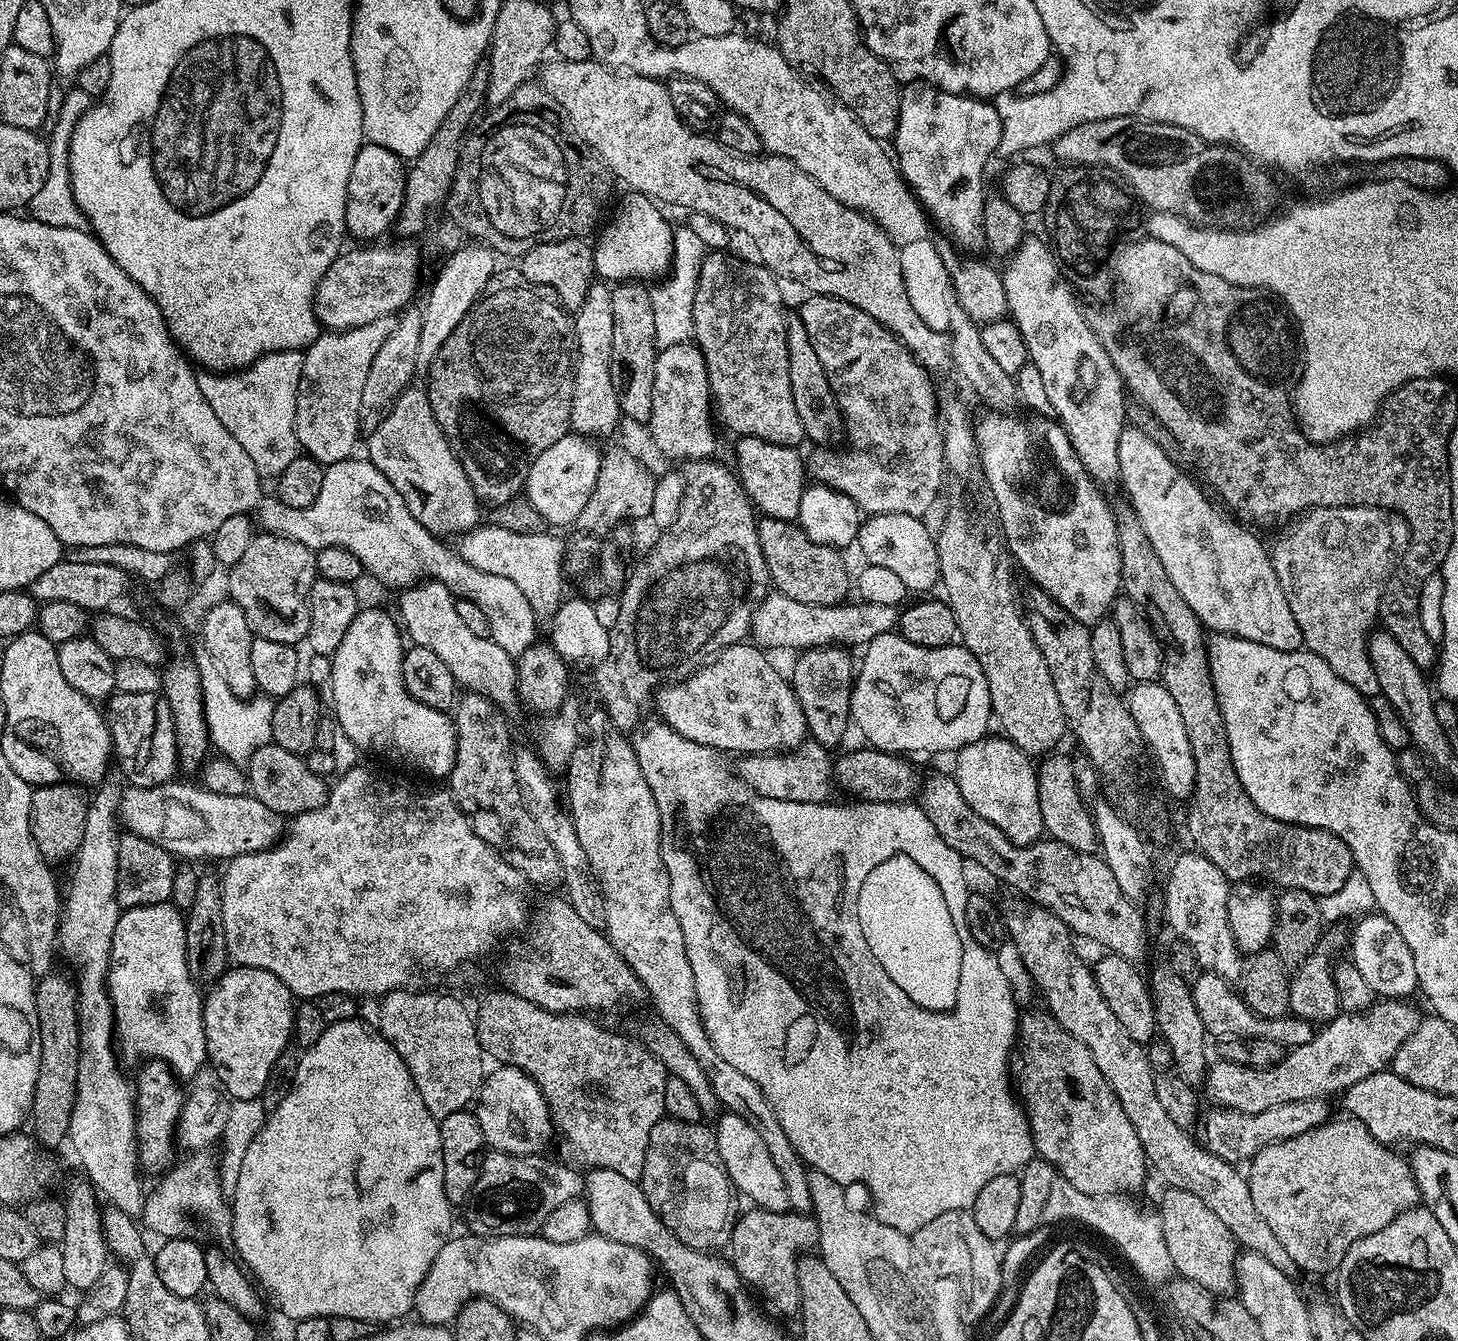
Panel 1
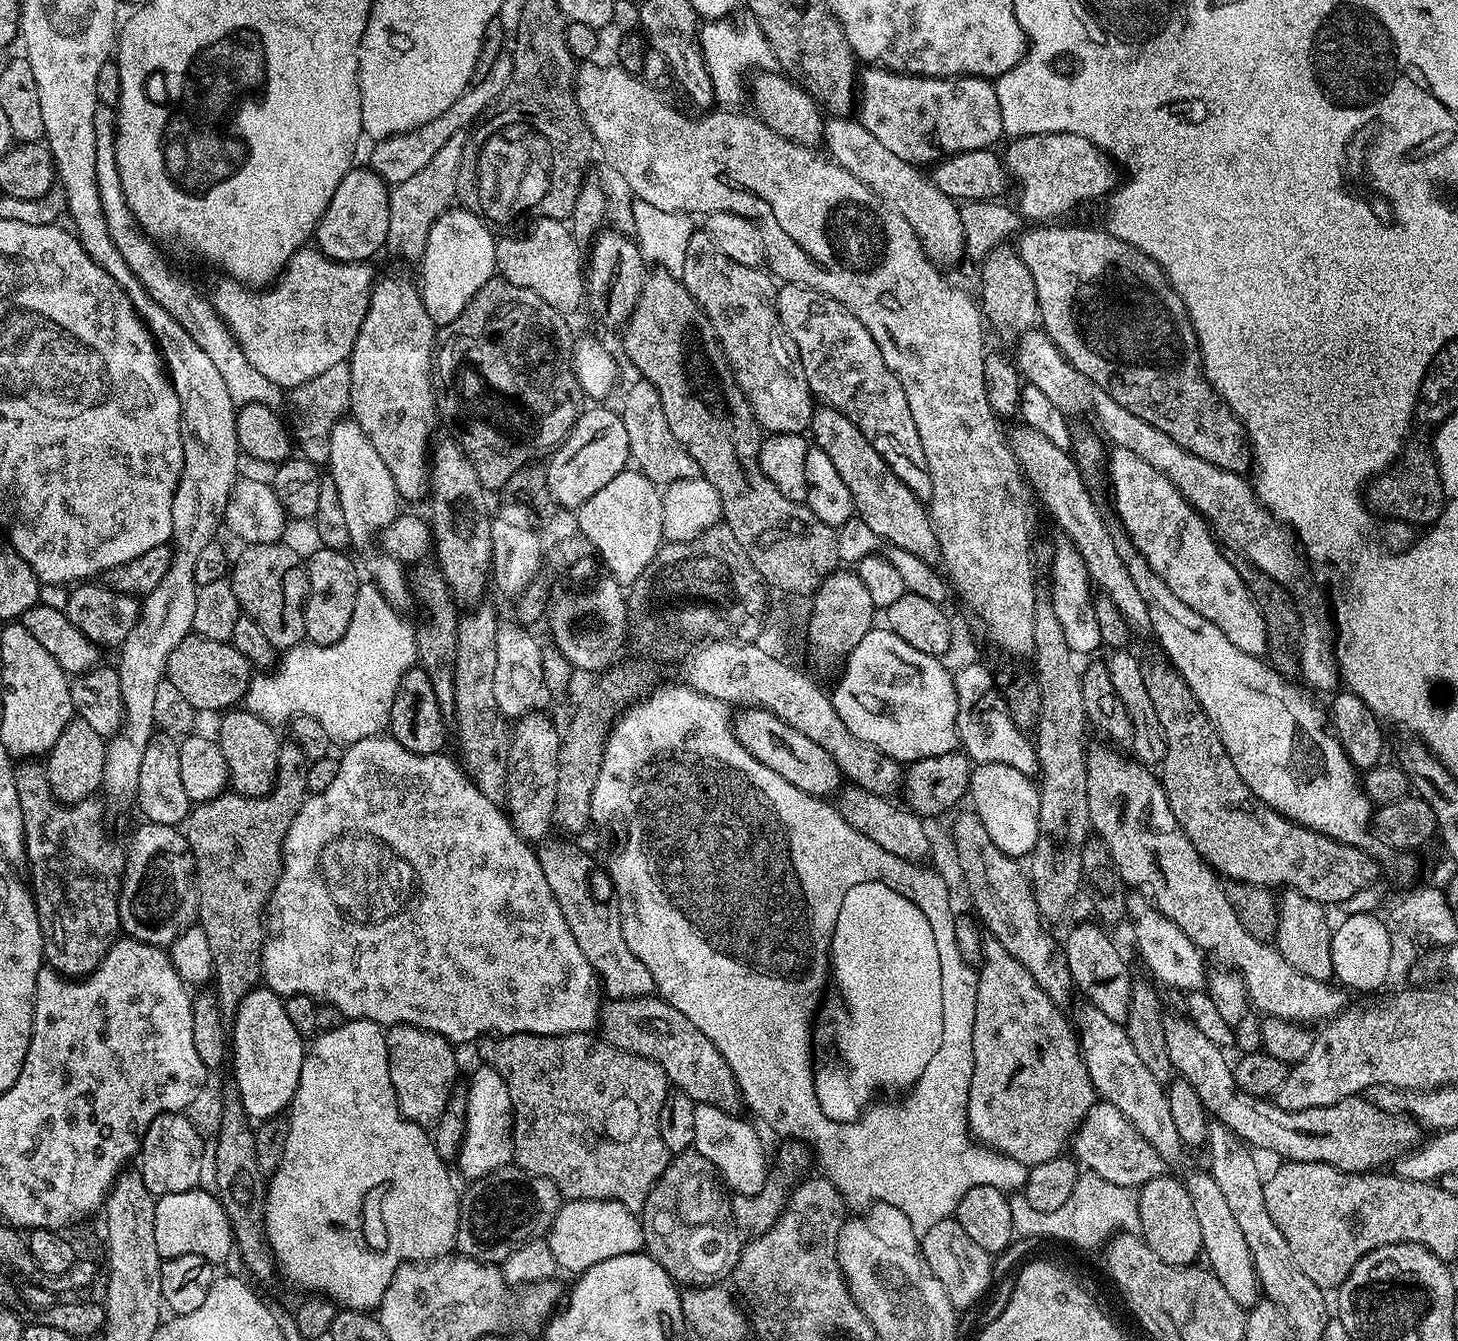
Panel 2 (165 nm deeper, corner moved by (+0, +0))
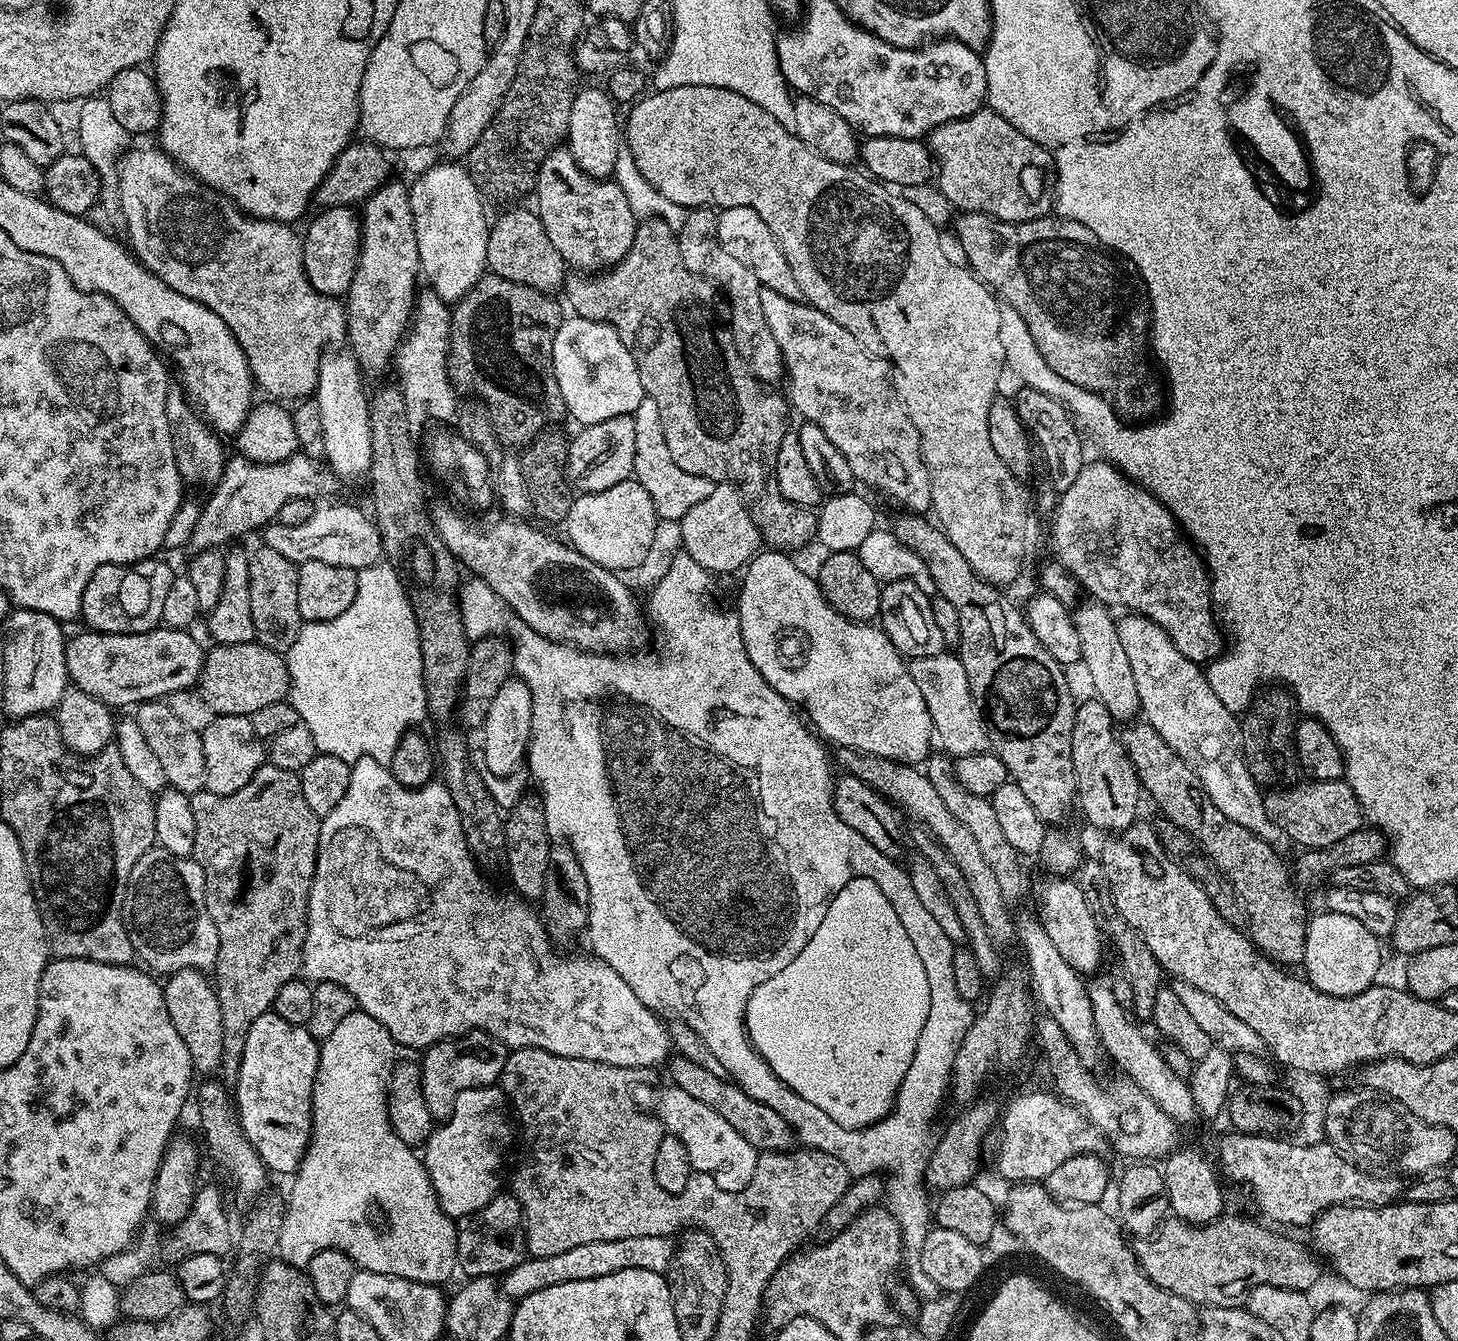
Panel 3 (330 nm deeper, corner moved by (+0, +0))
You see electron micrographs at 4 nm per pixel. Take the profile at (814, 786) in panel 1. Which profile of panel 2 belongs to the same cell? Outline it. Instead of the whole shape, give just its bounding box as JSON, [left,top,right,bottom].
[838,786,928,862]

